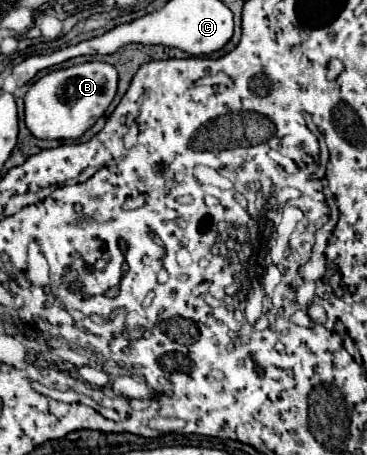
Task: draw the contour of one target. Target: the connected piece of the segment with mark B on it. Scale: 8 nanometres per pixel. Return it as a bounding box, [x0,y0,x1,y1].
[25,61,117,139]

